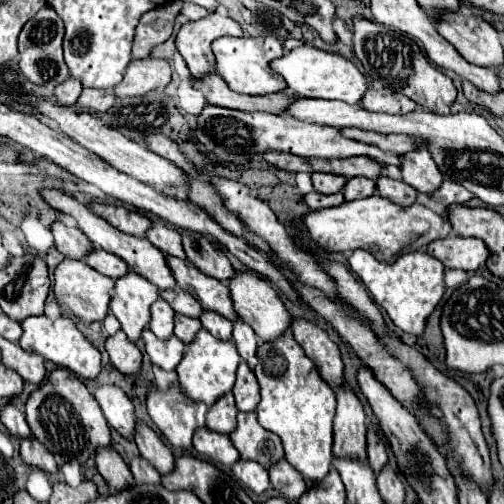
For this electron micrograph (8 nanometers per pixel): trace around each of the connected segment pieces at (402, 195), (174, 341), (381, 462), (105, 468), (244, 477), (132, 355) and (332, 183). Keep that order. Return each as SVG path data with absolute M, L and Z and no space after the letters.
M381 176L377 180L377 194L389 198L399 206L411 206L417 198L417 192L409 184L405 184L403 180L391 180L387 176Z
M147 328L143 332L143 340L145 340L145 350L155 366L159 366L163 370L175 370L177 368L177 364L183 358L183 350L185 350L185 344L179 338L171 336L167 340L159 340Z
M369 426L369 432L367 432L367 454L369 454L369 464L373 472L381 472L387 464L387 452L385 452L385 444L379 440L375 432L375 426Z
M113 448L99 450L99 454L97 454L97 470L105 478L107 486L111 490L115 490L115 492L135 484L129 466L123 462L123 458Z
M241 460L239 464L233 466L233 474L239 482L243 482L255 494L263 494L269 488L269 474L257 462Z
M117 332L115 336L109 336L105 342L105 348L109 352L109 358L113 362L113 366L127 376L139 374L141 370L141 352L139 348L127 340L127 336L123 332Z
M313 172L311 174L311 180L313 180L313 188L321 194L335 194L339 192L343 186L345 186L345 178L343 176L335 176L335 174L319 174L319 172Z

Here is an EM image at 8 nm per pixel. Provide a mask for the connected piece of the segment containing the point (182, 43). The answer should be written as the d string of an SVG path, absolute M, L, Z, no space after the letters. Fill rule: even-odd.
M215 12L201 20L183 24L177 32L177 50L185 58L193 76L215 72L211 44L219 36L243 36L243 28L233 18Z

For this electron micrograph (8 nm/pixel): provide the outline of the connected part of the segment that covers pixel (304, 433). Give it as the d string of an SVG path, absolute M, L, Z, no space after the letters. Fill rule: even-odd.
M287 332L275 342L259 340L259 366L255 376L261 384L261 402L255 410L259 424L275 432L285 448L285 460L299 470L307 482L321 482L333 462L333 418L335 418L335 390L319 378L315 364L303 354L303 348Z

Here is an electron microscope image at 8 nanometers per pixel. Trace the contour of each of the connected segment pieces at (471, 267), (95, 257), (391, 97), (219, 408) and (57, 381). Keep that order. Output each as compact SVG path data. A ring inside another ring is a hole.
M447 236L443 240L435 240L427 246L427 254L443 262L445 268L459 268L465 272L475 272L485 264L489 250L487 244L479 238L459 238Z
M93 250L93 252L85 258L85 262L87 262L91 268L95 268L97 272L101 272L101 274L113 278L113 280L119 280L119 278L123 278L123 276L129 272L127 264L125 264L121 258L117 258L115 254L107 254L105 250Z
M367 90L361 106L369 112L387 112L387 114L405 114L417 108L415 102L411 102L409 98L403 98L403 94L395 94L393 90Z
M225 394L215 406L209 408L207 428L219 434L231 434L237 428L237 408L233 394Z
M53 370L49 382L41 384L27 400L27 424L33 436L55 456L57 464L77 460L85 466L99 448L111 446L111 428L87 386L69 370Z

